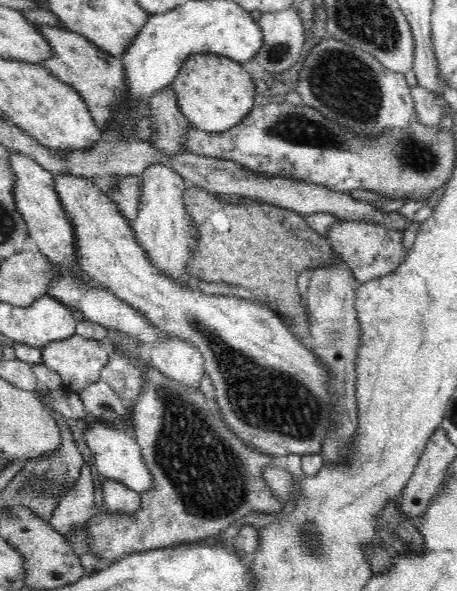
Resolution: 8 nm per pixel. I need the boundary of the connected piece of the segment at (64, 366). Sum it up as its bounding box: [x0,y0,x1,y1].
[41,333,108,394]

